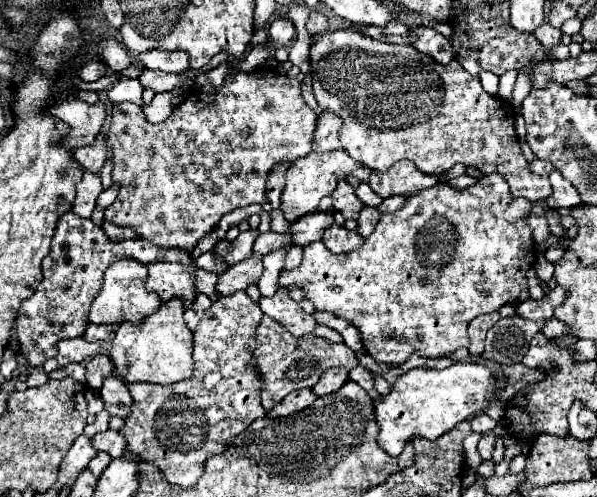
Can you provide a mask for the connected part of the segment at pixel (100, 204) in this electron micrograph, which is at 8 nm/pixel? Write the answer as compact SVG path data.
M112 185L110 189L106 189L106 191L100 193L100 197L96 199L96 209L102 209L102 211L104 211L114 199L116 199L116 187Z

